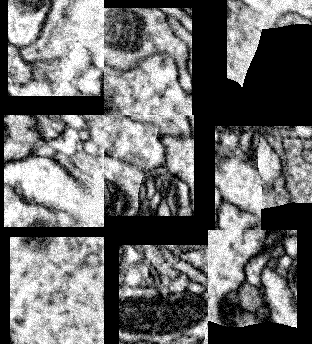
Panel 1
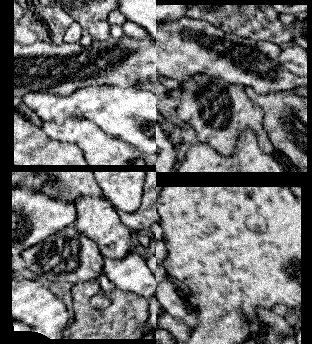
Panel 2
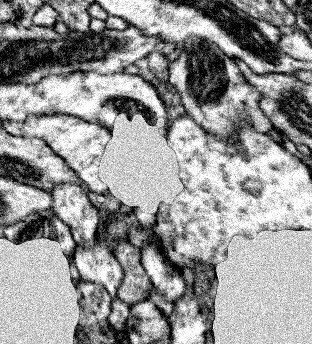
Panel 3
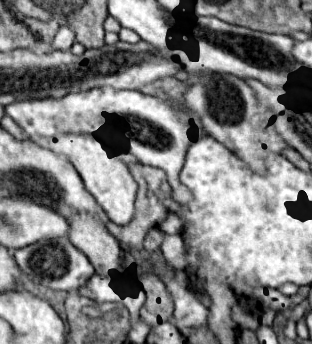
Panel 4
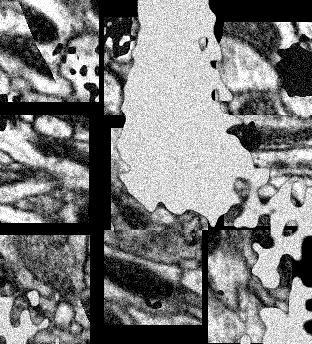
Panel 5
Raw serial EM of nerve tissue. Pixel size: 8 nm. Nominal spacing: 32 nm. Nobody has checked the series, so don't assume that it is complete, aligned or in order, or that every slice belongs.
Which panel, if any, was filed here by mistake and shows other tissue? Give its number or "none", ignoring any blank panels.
none

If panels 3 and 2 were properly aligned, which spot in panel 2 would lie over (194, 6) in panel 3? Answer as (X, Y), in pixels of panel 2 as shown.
(200, 44)

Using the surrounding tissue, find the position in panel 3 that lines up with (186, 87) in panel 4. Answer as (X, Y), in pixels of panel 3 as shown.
(173, 60)

